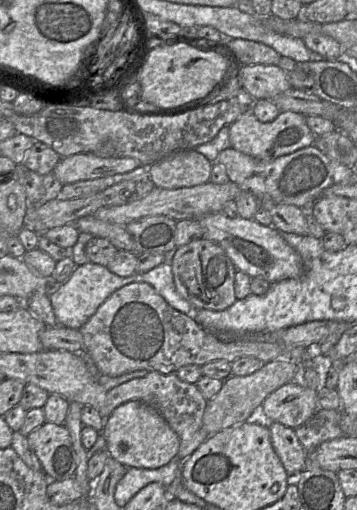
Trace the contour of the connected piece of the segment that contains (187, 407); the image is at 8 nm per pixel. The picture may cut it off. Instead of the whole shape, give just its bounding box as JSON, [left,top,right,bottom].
[98,372,209,463]

